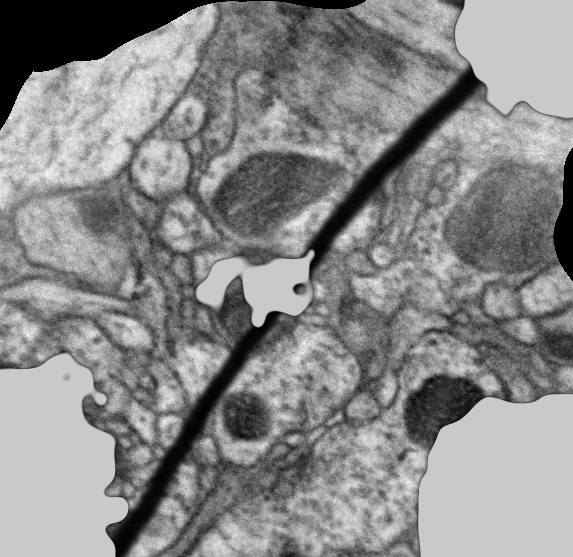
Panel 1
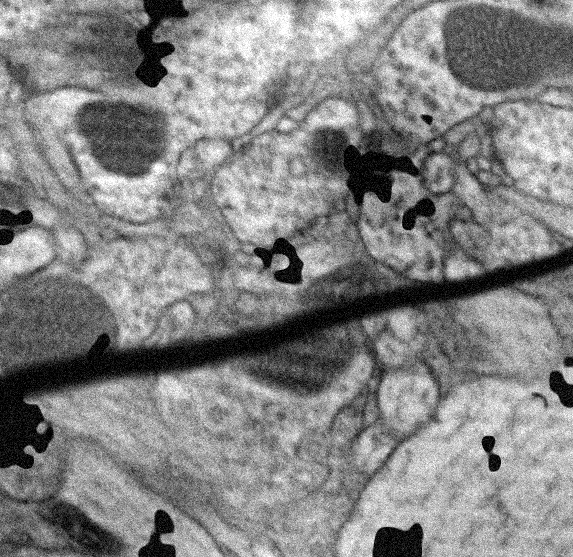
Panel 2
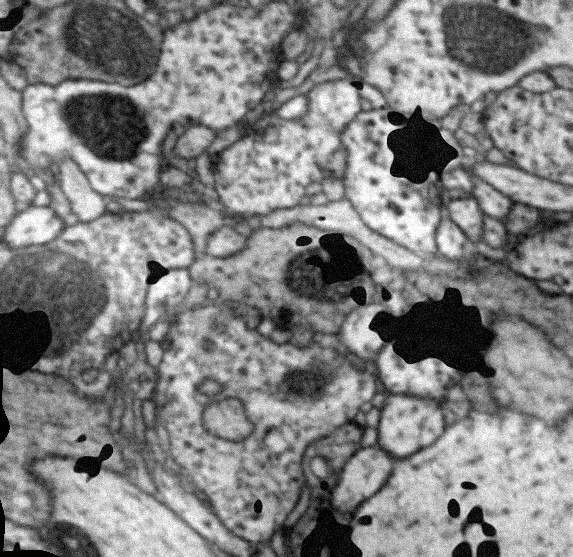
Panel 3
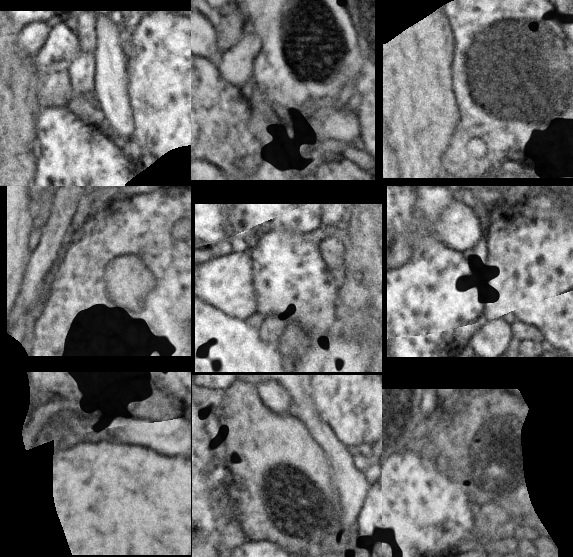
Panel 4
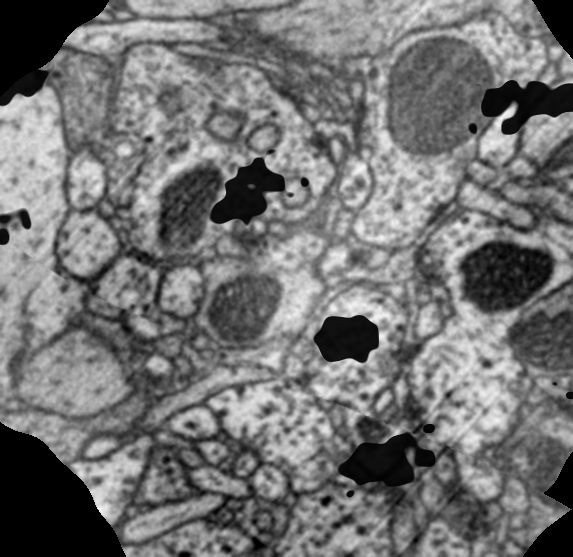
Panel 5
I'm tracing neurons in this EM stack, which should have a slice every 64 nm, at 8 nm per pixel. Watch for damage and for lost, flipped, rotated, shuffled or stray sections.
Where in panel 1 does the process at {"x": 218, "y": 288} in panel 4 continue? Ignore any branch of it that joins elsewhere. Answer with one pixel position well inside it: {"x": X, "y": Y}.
{"x": 161, "y": 168}

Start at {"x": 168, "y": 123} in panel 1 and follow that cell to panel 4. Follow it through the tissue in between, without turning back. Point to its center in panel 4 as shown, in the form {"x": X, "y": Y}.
{"x": 168, "y": 434}

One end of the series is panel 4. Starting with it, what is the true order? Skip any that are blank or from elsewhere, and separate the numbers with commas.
4, 3, 5, 2, 1

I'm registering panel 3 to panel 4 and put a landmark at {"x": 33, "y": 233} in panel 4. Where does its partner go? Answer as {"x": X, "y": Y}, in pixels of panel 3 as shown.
{"x": 141, "y": 480}

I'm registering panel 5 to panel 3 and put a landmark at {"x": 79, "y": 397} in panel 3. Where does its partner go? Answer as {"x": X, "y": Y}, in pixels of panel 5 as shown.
{"x": 352, "y": 45}

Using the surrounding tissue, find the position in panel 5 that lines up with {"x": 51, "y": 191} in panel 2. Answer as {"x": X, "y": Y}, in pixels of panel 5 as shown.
{"x": 518, "y": 192}

